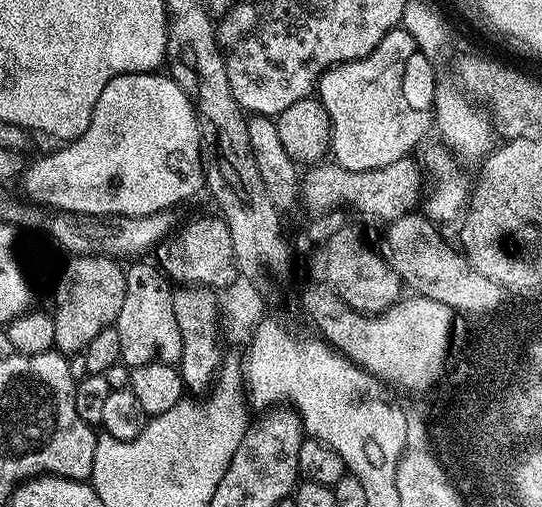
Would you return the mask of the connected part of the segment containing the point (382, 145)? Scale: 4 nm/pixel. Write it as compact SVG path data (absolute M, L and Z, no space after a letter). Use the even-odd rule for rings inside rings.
M395 28L387 32L384 40L380 40L380 44L376 44L376 48L368 56L364 56L355 62L342 62L339 66L331 66L325 74L322 75L321 80L318 81L318 89L316 91L317 97L322 103L322 107L328 112L330 117L330 145L332 147L332 158L335 163L350 169L354 172L364 172L365 169L380 169L386 165L392 164L393 161L411 155L415 148L427 137L426 129L431 129L432 126L432 107L434 105L434 85L435 85L435 71L432 65L425 59L424 52L422 52L416 40L409 35L408 31Z

